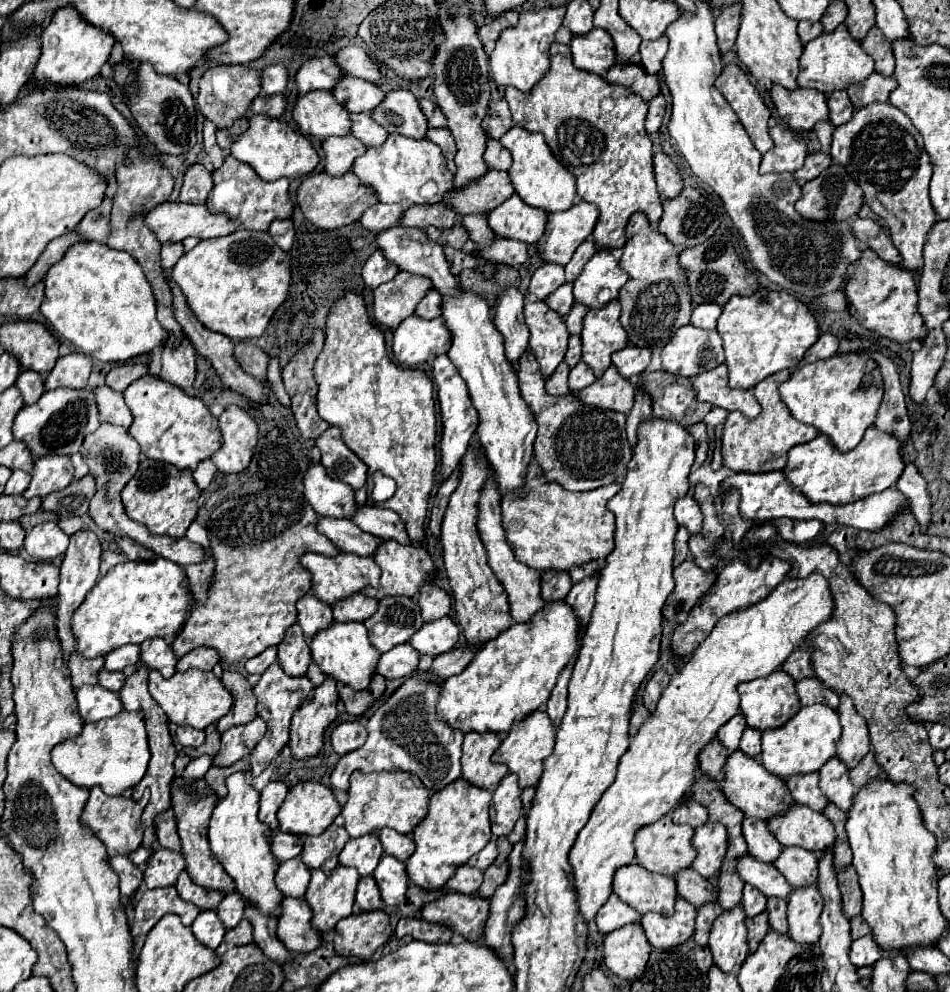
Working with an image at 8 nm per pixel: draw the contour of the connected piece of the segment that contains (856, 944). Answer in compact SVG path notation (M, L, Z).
M865 935L865 937L859 937L851 943L851 949L849 949L849 959L853 965L861 967L861 965L873 965L875 957L879 957L879 945L875 943L873 935Z

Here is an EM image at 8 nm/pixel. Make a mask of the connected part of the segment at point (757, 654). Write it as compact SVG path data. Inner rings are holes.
M811 573L803 579L783 579L765 599L761 599L755 605L749 605L745 609L737 609L731 615L723 617L711 635L695 649L691 659L671 677L671 683L665 687L657 709L649 715L649 719L641 725L639 733L633 737L629 749L619 759L617 777L611 783L611 787L603 793L599 803L593 807L591 817L587 825L579 831L575 845L569 851L569 863L573 867L573 881L577 895L579 913L589 923L595 919L599 907L607 901L611 895L611 881L615 869L619 865L633 863L635 847L633 847L633 835L635 829L655 823L663 815L667 815L687 793L691 781L695 779L697 769L697 753L715 737L717 729L729 721L739 711L739 699L737 699L737 685L741 681L751 681L757 677L765 677L767 673L773 673L783 665L783 661L801 645L805 643L807 635L827 621L833 615L833 595L829 589L829 583L821 573Z

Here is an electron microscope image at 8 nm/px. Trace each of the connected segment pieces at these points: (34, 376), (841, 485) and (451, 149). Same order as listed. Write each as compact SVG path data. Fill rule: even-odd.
M21 371L15 387L21 391L21 397L27 405L35 403L43 395L43 375L35 371Z
M871 427L867 429L861 443L847 453L839 453L825 435L817 435L809 443L795 445L787 453L783 475L813 505L815 503L845 505L895 485L903 469L905 469L905 463L901 461L901 455L899 455L899 441L893 435Z
M427 129L427 139L431 139L433 143L437 143L437 145L441 147L441 151L443 151L443 155L445 155L445 159L447 159L449 171L455 173L457 167L455 167L453 157L455 157L455 153L457 153L457 145L455 145L455 139L453 139L451 131L449 131L449 129Z

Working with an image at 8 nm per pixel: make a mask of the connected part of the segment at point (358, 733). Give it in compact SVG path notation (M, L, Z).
M343 721L331 731L331 745L333 751L339 755L349 753L351 749L359 749L365 739L367 731L359 721Z

